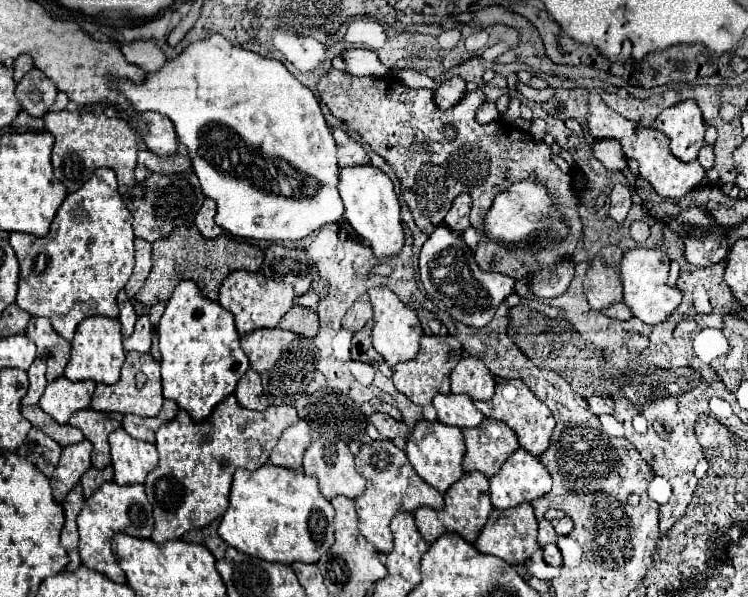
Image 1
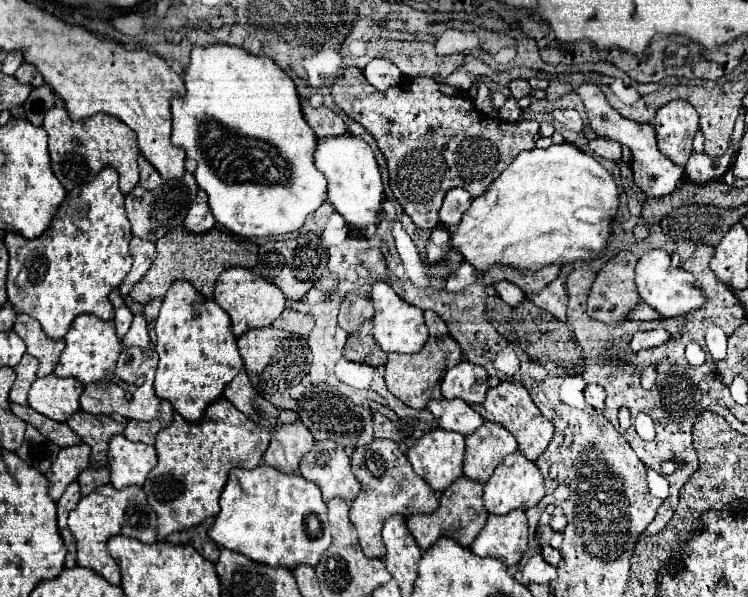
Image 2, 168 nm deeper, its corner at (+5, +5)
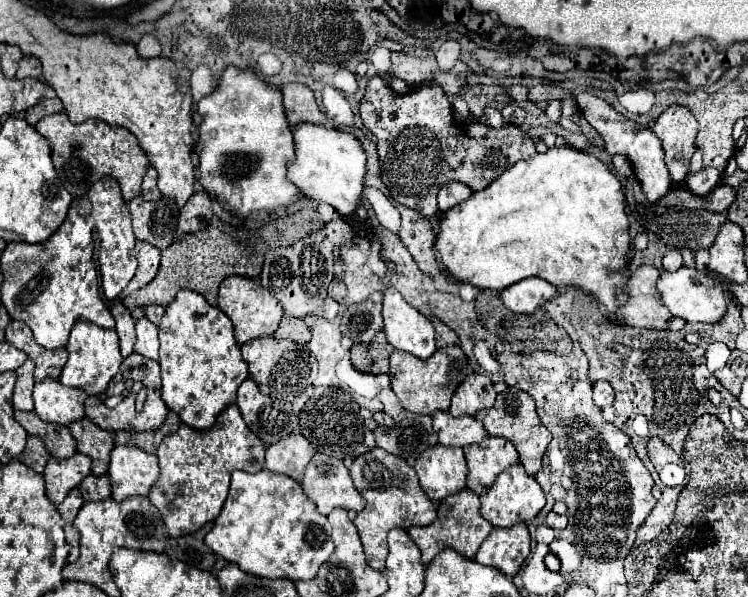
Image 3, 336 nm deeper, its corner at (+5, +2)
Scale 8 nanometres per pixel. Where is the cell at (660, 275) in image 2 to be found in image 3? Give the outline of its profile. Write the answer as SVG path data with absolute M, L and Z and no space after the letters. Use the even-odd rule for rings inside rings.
M678 268L676 272L662 272L658 280L658 290L662 294L662 302L668 306L672 316L680 316L688 322L708 322L716 324L726 314L726 306L732 300L728 290L722 284L714 284L714 278L708 272L700 272L696 268Z

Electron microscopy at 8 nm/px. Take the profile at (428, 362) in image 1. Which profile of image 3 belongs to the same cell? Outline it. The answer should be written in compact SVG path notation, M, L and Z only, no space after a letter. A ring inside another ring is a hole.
M450 346L434 352L428 360L420 360L408 352L394 350L390 356L390 382L400 404L414 414L434 414L436 410L448 410L450 398L468 376L468 358L458 346Z

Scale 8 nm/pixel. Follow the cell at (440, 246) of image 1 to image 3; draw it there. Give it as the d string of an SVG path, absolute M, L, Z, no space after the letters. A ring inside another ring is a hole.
M524 278L514 286L508 286L506 290L502 290L500 296L506 308L510 308L512 312L532 314L544 302L548 302L550 298L556 298L558 290L556 286L548 284L542 278Z

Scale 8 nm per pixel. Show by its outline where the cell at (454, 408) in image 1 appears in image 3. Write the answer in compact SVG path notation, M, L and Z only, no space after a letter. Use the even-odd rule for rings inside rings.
M438 410L432 416L432 420L434 420L434 430L436 430L442 446L464 448L464 446L470 446L470 444L478 444L486 438L484 426L472 416L454 418L452 414Z

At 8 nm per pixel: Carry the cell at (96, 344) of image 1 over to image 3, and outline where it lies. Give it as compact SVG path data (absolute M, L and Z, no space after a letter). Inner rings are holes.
M78 322L70 332L70 340L66 344L66 350L68 350L68 362L62 370L60 382L64 386L80 388L90 396L106 392L110 380L118 374L120 364L122 364L116 330L106 330L106 328L100 328L90 322Z

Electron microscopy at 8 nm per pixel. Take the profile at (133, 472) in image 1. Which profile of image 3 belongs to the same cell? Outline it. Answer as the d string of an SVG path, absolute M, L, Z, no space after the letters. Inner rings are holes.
M114 446L108 476L112 478L112 500L122 502L130 496L148 496L158 480L160 468L154 454L144 454L134 446Z

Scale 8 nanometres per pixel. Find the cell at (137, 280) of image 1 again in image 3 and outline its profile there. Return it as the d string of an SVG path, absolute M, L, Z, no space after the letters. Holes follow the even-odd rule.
M138 240L136 242L136 258L138 258L138 270L136 270L134 278L130 280L130 284L122 290L120 300L124 300L134 290L138 290L138 288L146 286L148 282L152 282L154 276L158 274L158 268L160 268L160 250L158 248Z

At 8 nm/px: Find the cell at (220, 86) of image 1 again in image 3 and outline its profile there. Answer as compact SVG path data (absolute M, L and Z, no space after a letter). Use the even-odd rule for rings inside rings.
M228 66L220 78L218 88L198 102L198 114L202 116L200 142L198 142L198 182L206 192L222 196L238 218L248 218L252 212L274 212L280 206L294 204L302 194L286 180L286 166L294 158L294 138L290 134L288 120L282 108L282 94L262 82L252 70L238 70Z

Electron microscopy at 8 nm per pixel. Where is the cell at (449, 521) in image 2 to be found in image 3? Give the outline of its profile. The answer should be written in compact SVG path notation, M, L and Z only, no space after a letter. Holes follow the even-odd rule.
M462 490L458 494L452 494L452 496L444 498L442 504L438 506L438 518L430 526L414 526L414 528L408 530L410 538L420 548L422 562L426 566L444 548L452 548L458 554L462 554L464 558L470 558L472 560L476 556L480 544L488 538L490 532L492 532L492 524L486 522L480 516L480 500L478 500L478 496L472 490Z

